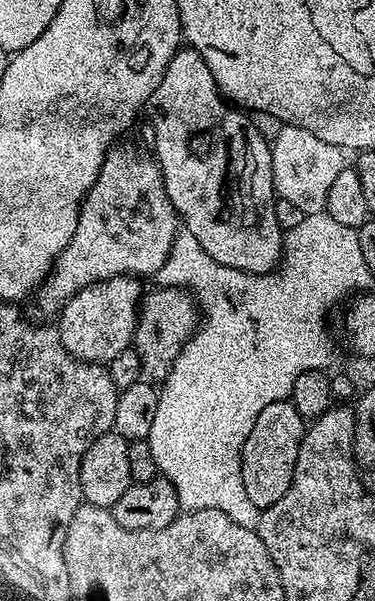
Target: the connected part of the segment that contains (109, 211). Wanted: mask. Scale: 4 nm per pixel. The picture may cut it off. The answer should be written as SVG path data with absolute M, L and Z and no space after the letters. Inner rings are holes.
M117 144L108 151L98 172L98 180L80 205L78 228L70 244L58 256L38 299L44 314L59 315L60 309L79 290L123 274L155 276L166 264L178 233L178 215L170 196L166 196L160 163L151 153L134 146Z

